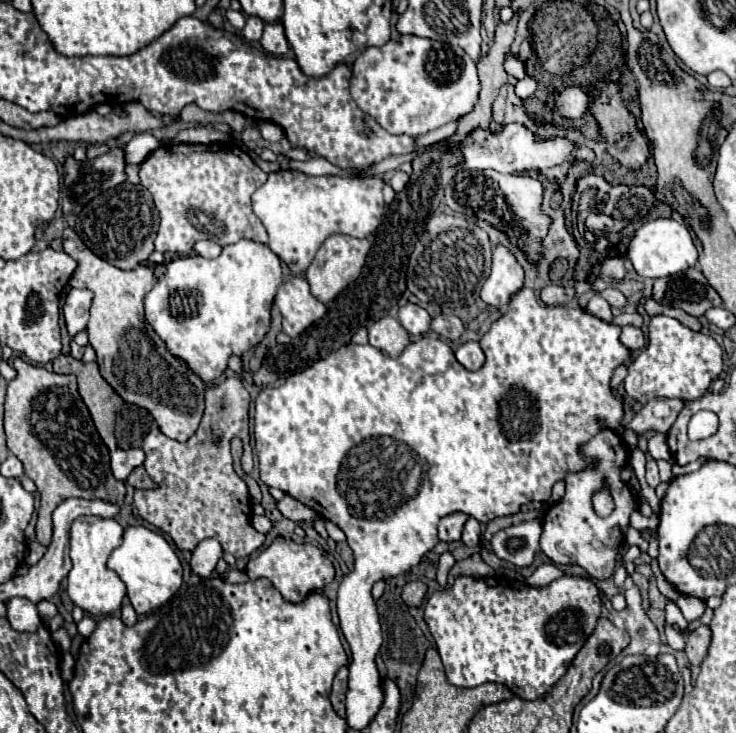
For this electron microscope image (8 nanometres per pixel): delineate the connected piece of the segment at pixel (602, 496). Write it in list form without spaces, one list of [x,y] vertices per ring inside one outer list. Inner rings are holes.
[[[605,489],[599,491],[599,493],[593,497],[593,507],[595,507],[595,511],[597,511],[601,517],[607,517],[607,515],[613,511],[611,495],[609,495]]]

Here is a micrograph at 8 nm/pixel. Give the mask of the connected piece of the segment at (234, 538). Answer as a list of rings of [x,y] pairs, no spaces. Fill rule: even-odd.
[[[233,375],[225,381],[211,383],[205,391],[205,413],[199,423],[199,429],[195,435],[191,435],[185,443],[170,439],[159,431],[159,427],[153,427],[151,433],[143,439],[143,451],[147,455],[145,469],[151,481],[157,485],[153,491],[135,491],[133,505],[139,511],[139,517],[147,521],[149,525],[161,529],[167,533],[175,545],[181,551],[193,551],[199,541],[213,537],[221,543],[221,547],[231,553],[235,559],[247,557],[253,551],[257,551],[265,543],[265,535],[257,533],[251,525],[251,499],[249,489],[245,481],[233,471],[233,457],[231,457],[231,439],[239,437],[243,441],[243,469],[253,469],[253,457],[251,457],[251,445],[249,445],[249,405],[251,397],[247,389],[241,383],[239,375]]]

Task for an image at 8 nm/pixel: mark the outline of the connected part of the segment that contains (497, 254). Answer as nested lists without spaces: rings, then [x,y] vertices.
[[[507,247],[493,249],[491,275],[481,287],[481,299],[493,307],[503,307],[523,287],[525,271]]]

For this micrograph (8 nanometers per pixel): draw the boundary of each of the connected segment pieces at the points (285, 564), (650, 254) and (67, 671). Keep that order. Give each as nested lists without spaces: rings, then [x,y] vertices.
[[[279,537],[257,559],[249,559],[247,575],[253,581],[261,577],[269,579],[269,583],[283,595],[285,601],[301,603],[313,589],[323,589],[327,583],[333,581],[335,567],[315,545],[309,545],[309,543],[297,545],[291,539]]]
[[[653,219],[639,227],[629,245],[627,257],[631,259],[637,275],[643,279],[659,279],[675,273],[685,273],[689,267],[697,265],[697,249],[691,239],[691,233],[683,223],[677,223],[675,219]]]
[[[64,653],[61,659],[61,676],[65,683],[68,683],[74,673],[75,660],[70,653]]]

